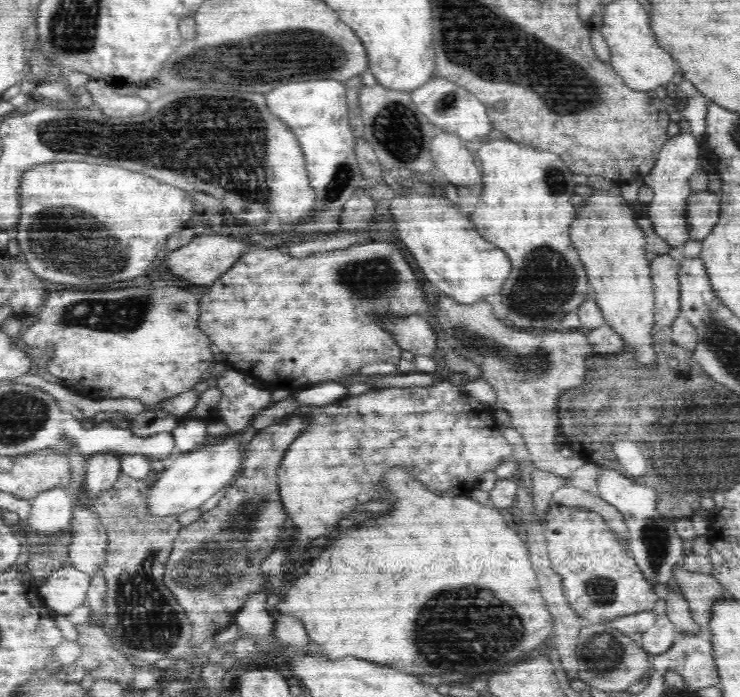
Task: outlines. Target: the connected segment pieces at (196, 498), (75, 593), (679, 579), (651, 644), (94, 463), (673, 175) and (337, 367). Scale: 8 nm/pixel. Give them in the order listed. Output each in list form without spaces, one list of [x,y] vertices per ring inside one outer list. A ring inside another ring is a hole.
[[[226,439],[217,445],[187,453],[178,453],[165,463],[165,469],[146,490],[146,511],[155,517],[178,516],[186,510],[200,508],[226,483],[232,484],[239,474],[244,449],[239,448],[237,439]]]
[[[64,562],[44,578],[44,583],[38,583],[37,598],[55,613],[55,625],[67,640],[77,640],[78,630],[66,615],[86,603],[90,582],[91,574]]]
[[[679,561],[670,568],[672,585],[686,599],[692,618],[704,628],[710,620],[710,602],[722,592],[721,584],[710,574],[687,570]]]
[[[656,585],[653,591],[656,593],[656,602],[650,608],[654,613],[654,624],[642,633],[640,647],[650,654],[664,654],[679,637],[675,624],[670,620],[666,612],[667,596],[670,586]]]
[[[98,450],[88,458],[86,488],[96,497],[104,488],[110,488],[112,482],[122,472],[121,460],[124,455],[119,450]]]
[[[678,134],[675,137],[669,137],[666,144],[660,149],[652,170],[642,177],[644,184],[651,188],[651,198],[647,201],[646,210],[648,219],[652,222],[654,233],[666,241],[670,248],[685,245],[691,240],[687,200],[694,190],[688,180],[697,169],[700,169],[699,147],[699,140],[691,134]]]
[[[370,240],[362,245],[353,245],[345,250],[334,250],[328,252],[321,252],[320,254],[314,254],[310,258],[302,258],[297,260],[291,258],[278,250],[266,250],[266,248],[258,250],[246,250],[243,254],[240,254],[238,261],[232,264],[224,274],[222,274],[215,282],[210,286],[210,292],[203,296],[199,301],[200,310],[200,328],[209,336],[212,343],[215,343],[218,350],[222,352],[223,358],[229,366],[236,370],[242,371],[245,375],[249,375],[258,380],[261,380],[265,387],[278,390],[284,389],[288,391],[301,390],[306,388],[308,384],[316,384],[316,382],[336,381],[338,376],[344,376],[354,373],[354,370],[359,370],[366,364],[379,363],[391,361],[392,363],[398,363],[400,357],[401,348],[394,342],[394,339],[390,337],[390,334],[380,329],[371,318],[367,318],[367,313],[371,311],[374,313],[396,313],[396,315],[408,315],[416,313],[422,315],[426,313],[429,308],[424,303],[424,297],[422,297],[421,290],[419,290],[418,281],[415,279],[411,266],[407,263],[407,260],[403,257],[395,243],[386,241]]]

